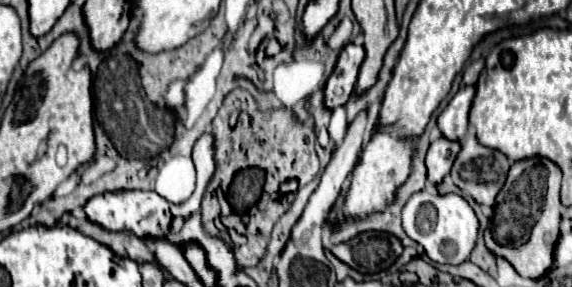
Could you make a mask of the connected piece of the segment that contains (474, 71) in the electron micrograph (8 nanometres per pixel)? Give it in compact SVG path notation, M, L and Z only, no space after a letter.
M483 59L469 63L469 65L465 67L465 71L463 71L463 85L475 85L477 79L479 79L481 69L483 69Z

